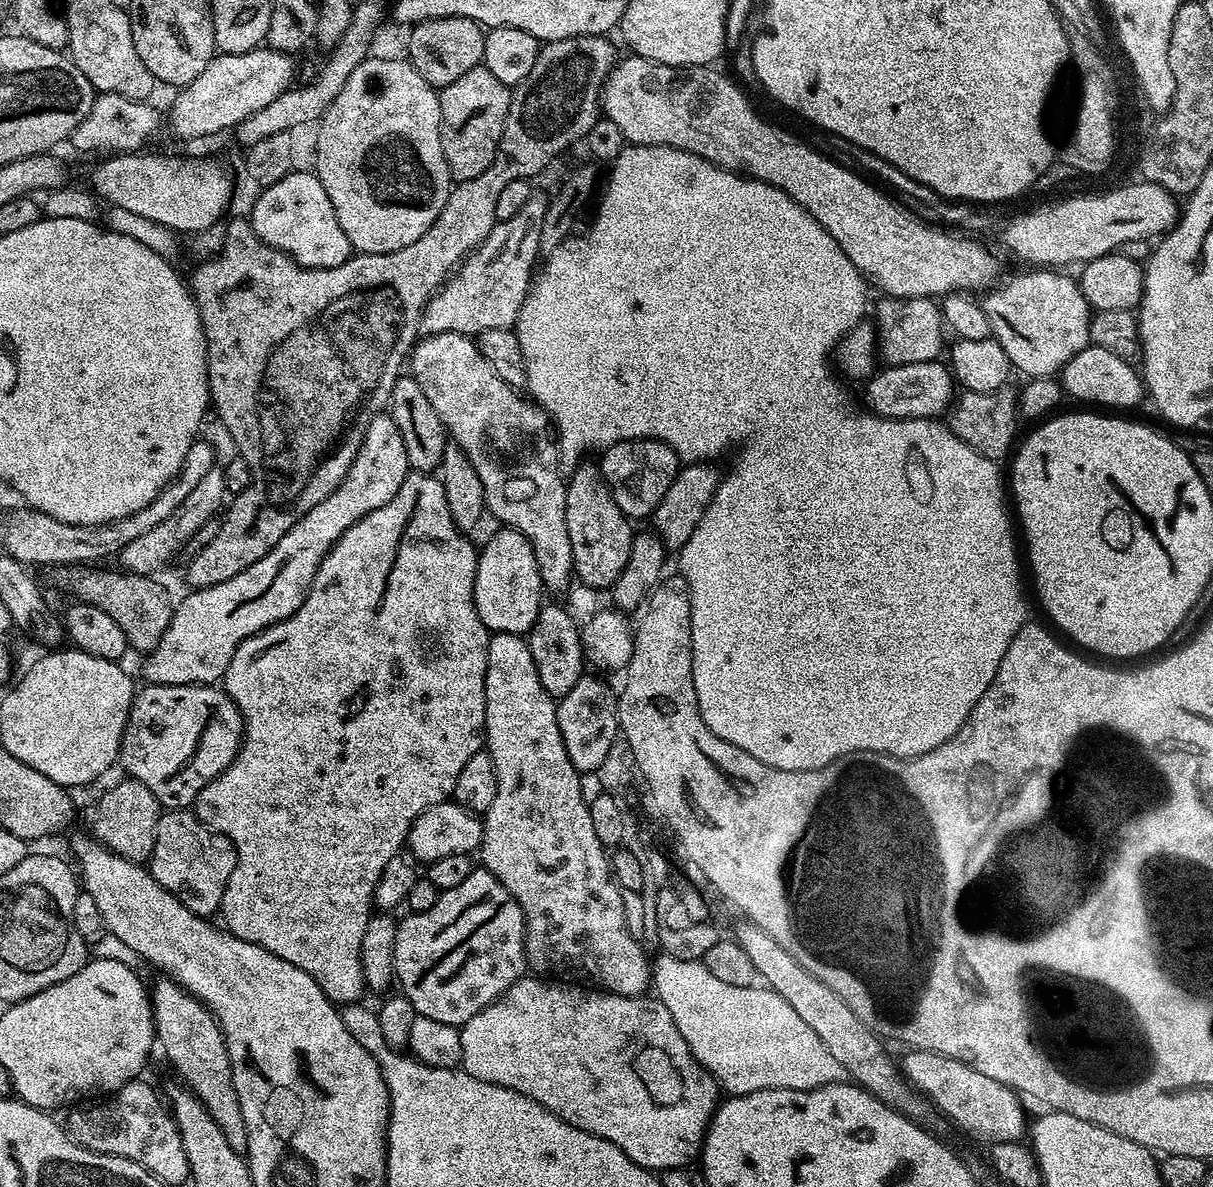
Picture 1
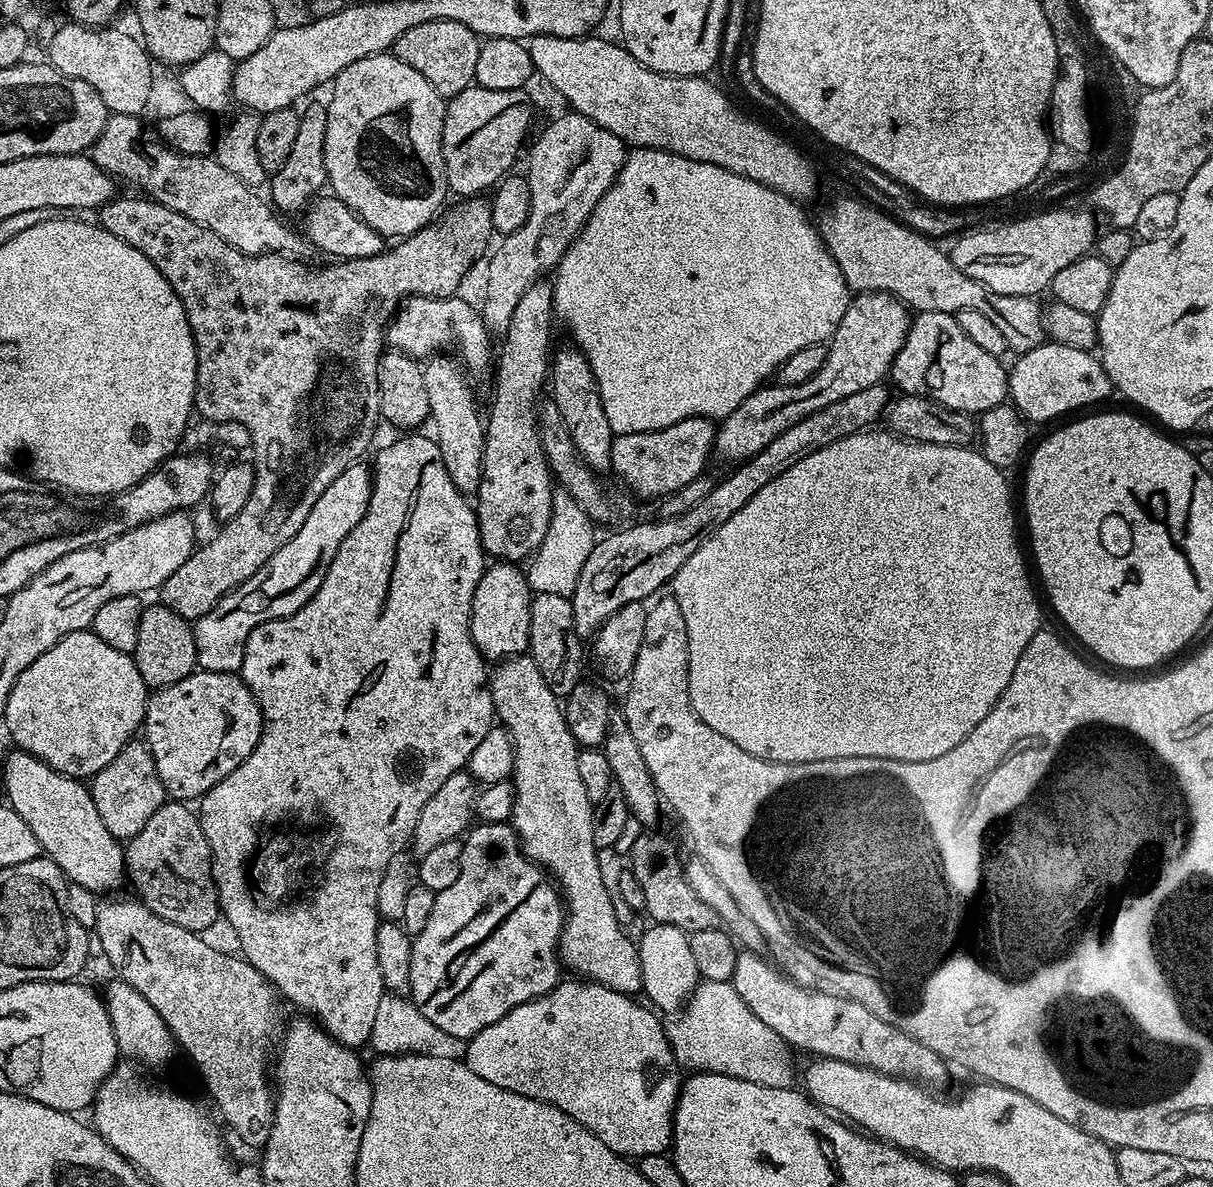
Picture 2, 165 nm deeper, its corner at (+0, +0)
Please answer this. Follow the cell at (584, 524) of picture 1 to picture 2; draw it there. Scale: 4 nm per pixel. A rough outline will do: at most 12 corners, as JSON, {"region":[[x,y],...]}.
{"region":[[579,348],[550,360],[550,399],[588,471],[611,473],[614,433]]}

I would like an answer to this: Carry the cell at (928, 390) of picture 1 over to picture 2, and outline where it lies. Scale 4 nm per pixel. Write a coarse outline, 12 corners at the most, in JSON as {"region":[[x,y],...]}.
{"region":[[866,386],[782,430],[677,516],[596,542],[570,597],[592,638],[655,597],[766,482],[875,425]]}

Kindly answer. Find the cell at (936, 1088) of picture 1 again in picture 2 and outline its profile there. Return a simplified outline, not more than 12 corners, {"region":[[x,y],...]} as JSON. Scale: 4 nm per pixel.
{"region":[[755,951],[730,983],[793,1049],[944,1084],[944,1057]]}

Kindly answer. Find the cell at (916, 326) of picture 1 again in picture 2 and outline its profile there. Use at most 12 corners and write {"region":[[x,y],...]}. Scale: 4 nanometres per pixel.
{"region":[[853,295],[822,370],[761,386],[719,421],[715,455],[746,461],[782,430],[881,383],[909,309]]}

